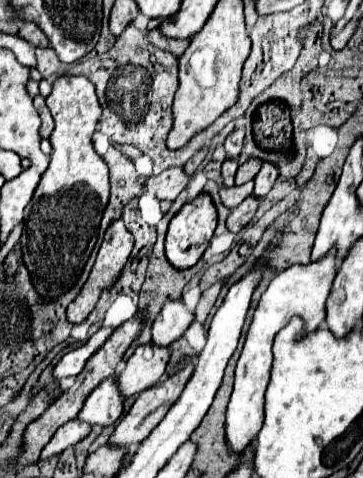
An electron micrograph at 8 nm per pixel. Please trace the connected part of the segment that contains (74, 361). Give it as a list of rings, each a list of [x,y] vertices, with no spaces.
[[[100,327],[82,347],[76,347],[76,349],[70,349],[62,359],[60,363],[54,367],[54,377],[56,379],[64,379],[64,377],[76,377],[86,361],[106,343],[106,339],[112,335],[114,327]]]

